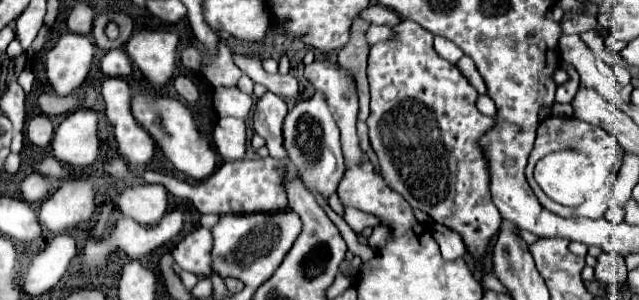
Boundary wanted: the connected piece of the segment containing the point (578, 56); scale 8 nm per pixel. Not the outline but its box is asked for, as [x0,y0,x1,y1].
[559,35,621,105]

